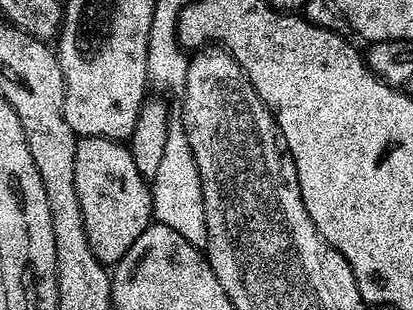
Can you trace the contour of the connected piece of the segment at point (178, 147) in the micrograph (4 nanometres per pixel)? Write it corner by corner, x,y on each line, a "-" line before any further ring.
180,120
169,122
167,143
163,160
159,163
159,175
151,178
153,191
153,221
163,227
171,227
197,249
204,250
207,243
207,223
203,211
203,187
199,179
199,167
191,155
191,143
187,143
185,127

